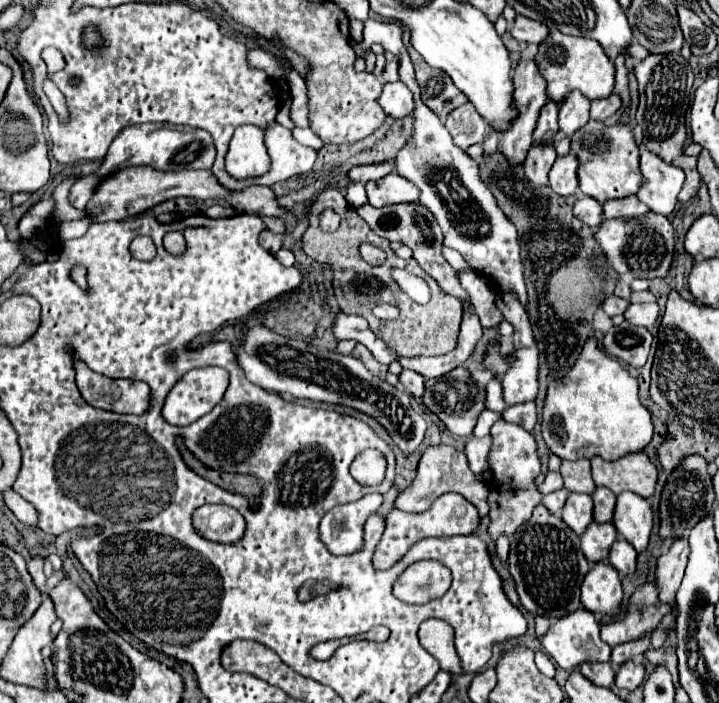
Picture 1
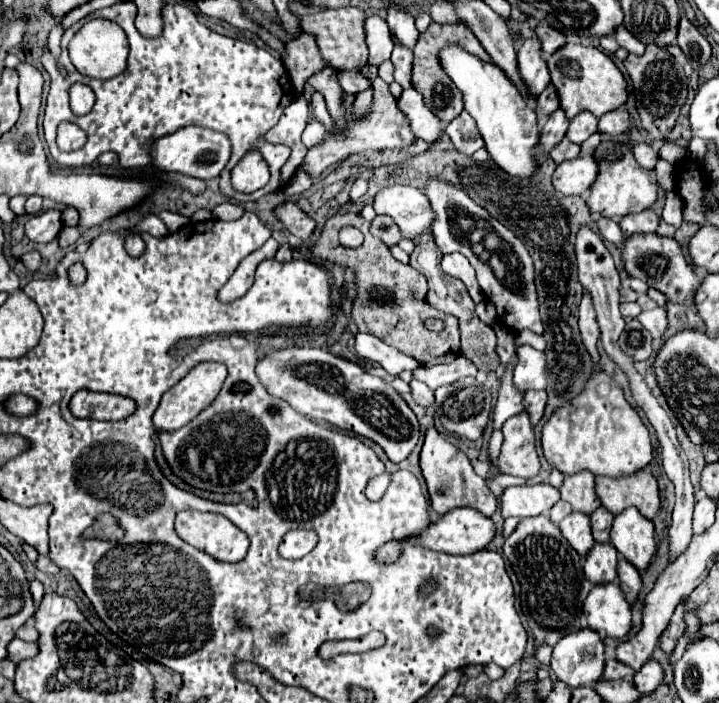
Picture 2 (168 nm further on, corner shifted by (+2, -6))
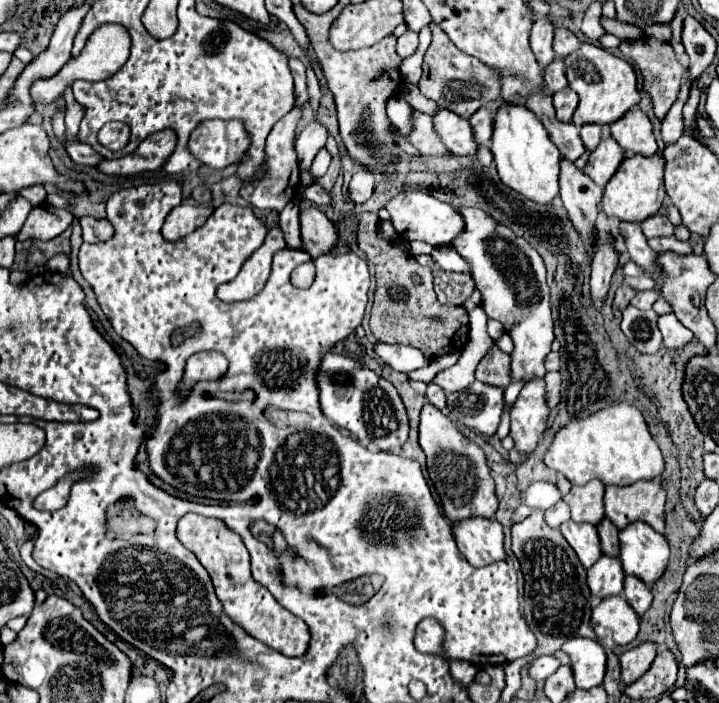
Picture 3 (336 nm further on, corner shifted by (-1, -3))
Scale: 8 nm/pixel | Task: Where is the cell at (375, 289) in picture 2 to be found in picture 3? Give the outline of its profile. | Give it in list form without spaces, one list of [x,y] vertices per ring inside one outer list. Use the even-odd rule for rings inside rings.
[[[361,213],[357,227],[359,249],[375,265],[377,291],[371,311],[371,333],[379,343],[405,343],[417,347],[429,361],[439,359],[445,353],[461,351],[469,339],[469,317],[463,307],[441,305],[433,291],[433,273],[423,267],[415,257],[399,245],[385,241],[377,233],[379,217],[375,213]],[[413,275],[421,277],[421,283],[413,281]]]

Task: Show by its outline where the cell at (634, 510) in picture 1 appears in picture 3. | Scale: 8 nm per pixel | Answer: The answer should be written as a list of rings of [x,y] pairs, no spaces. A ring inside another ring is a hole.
[[[631,523],[619,533],[619,541],[625,575],[639,577],[647,587],[663,577],[669,561],[669,545],[663,535],[645,523]]]

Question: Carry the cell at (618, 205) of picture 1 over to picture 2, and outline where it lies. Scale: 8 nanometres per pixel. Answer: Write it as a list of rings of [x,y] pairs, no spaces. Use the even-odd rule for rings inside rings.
[[[648,208],[646,212],[636,212],[634,216],[618,218],[618,224],[620,224],[622,232],[626,232],[626,236],[630,236],[632,232],[656,232],[658,214]]]

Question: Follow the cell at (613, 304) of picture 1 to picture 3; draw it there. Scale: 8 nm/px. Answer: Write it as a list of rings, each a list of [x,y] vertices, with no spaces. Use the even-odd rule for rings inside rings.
[[[653,287],[649,291],[637,291],[637,295],[633,297],[631,305],[639,307],[639,309],[651,309],[653,303],[659,299],[659,295],[661,295],[661,289],[659,287]]]

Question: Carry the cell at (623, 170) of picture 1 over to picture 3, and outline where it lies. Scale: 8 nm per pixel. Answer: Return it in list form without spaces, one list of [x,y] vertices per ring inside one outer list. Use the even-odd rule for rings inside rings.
[[[631,155],[627,157],[619,171],[609,179],[603,191],[603,201],[601,209],[609,217],[617,217],[619,221],[627,223],[641,223],[647,217],[655,215],[665,199],[665,185],[663,185],[663,157],[653,155],[653,157],[643,157],[643,155]]]

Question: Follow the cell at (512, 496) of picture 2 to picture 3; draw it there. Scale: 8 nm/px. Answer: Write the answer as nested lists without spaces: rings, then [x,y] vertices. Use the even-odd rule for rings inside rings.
[[[539,481],[539,483],[533,483],[531,487],[527,487],[525,495],[523,495],[523,501],[533,507],[533,509],[549,509],[551,505],[555,505],[557,501],[561,499],[561,493],[559,489],[553,485],[553,483],[545,483],[545,481]]]

